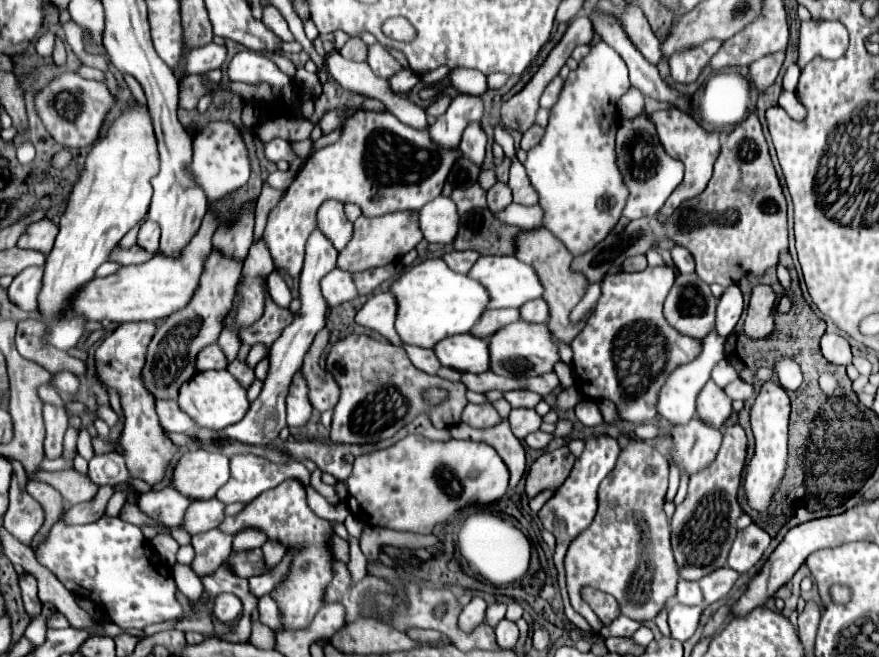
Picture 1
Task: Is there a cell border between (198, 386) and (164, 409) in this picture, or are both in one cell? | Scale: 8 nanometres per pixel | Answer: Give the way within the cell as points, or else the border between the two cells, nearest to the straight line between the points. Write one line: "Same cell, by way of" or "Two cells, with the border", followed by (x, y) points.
Two cells, with the border (177, 400), (180, 408), (187, 412), (194, 422), (198, 423), (199, 429)

